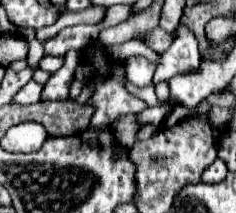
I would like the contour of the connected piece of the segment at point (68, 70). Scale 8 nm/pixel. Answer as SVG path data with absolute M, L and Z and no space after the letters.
M74 52L66 54L66 64L52 74L52 78L46 82L42 100L66 100L70 92L70 84L74 78L74 68L76 68L76 58Z

